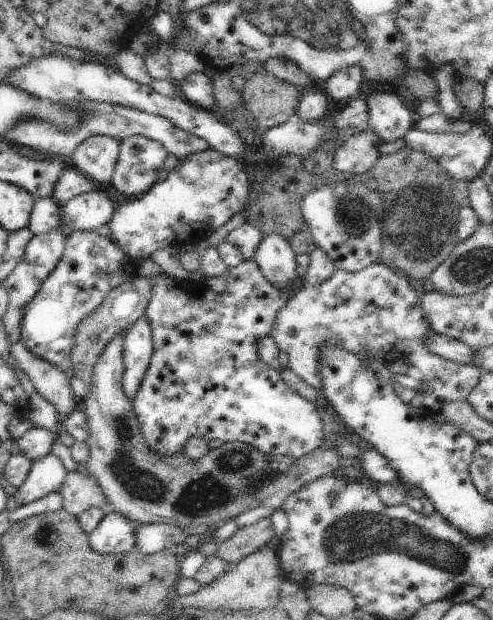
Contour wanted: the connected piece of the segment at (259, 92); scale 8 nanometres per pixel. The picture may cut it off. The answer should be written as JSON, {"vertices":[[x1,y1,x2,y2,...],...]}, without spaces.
{"vertices":[[261,70,247,82,241,98,253,124,264,131,295,118,301,89]]}

